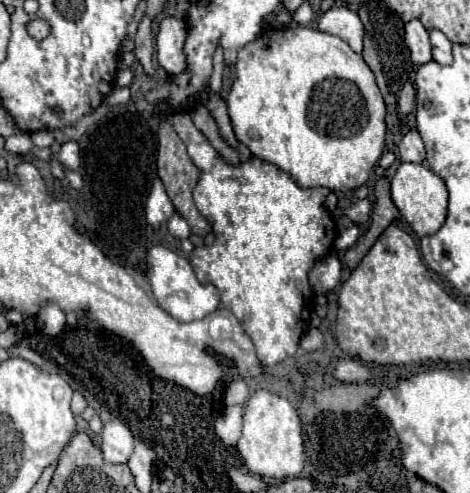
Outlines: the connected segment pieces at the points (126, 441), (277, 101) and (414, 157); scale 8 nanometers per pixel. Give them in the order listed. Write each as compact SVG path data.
M113 420L103 426L101 450L103 450L103 456L107 462L111 462L111 464L127 462L129 456L133 454L133 446L135 446L135 438L121 420Z
M285 26L285 28L269 30L269 32L261 34L257 40L253 40L251 44L243 46L239 50L239 60L235 64L235 70L237 70L237 78L227 96L227 108L229 108L229 116L231 116L231 124L233 124L233 132L235 132L237 140L243 142L251 150L253 156L257 156L273 166L279 166L281 170L287 170L287 174L291 174L291 178L295 178L295 182L299 182L299 186L325 186L333 192L345 192L345 190L359 188L369 180L373 166L379 162L383 148L385 148L387 106L377 88L375 76L371 74L369 66L363 62L361 54L353 52L339 36L325 34L325 32L319 32L313 28L305 28L305 26L297 26L297 28Z
M409 130L401 144L399 144L399 158L403 162L423 162L425 160L425 146L423 140L419 138L417 130Z

